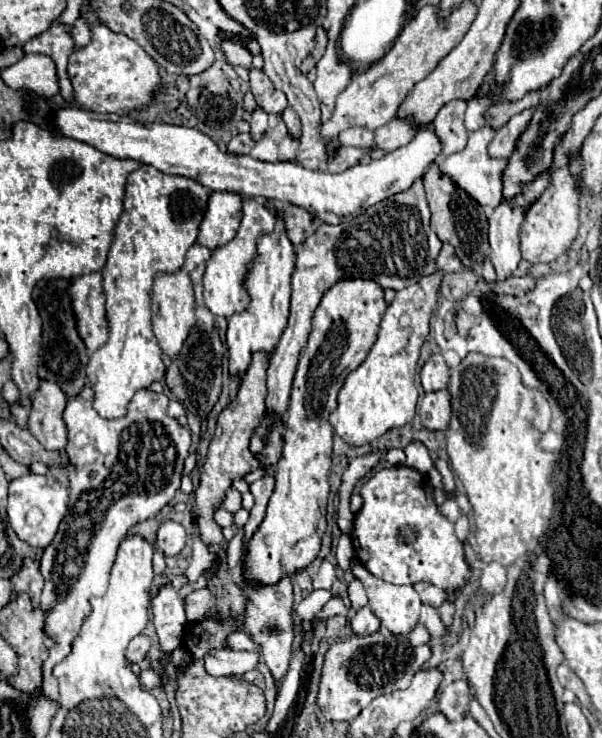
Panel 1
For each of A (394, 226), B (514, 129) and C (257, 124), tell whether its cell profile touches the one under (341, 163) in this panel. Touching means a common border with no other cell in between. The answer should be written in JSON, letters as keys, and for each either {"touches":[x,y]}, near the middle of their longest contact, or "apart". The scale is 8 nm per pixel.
{"A":"apart","B":"apart","C":"apart"}

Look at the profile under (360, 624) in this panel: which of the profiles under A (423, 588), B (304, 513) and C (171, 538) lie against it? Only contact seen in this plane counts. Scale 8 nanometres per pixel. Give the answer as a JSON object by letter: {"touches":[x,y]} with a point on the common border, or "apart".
{"A":"apart","B":"apart","C":"apart"}

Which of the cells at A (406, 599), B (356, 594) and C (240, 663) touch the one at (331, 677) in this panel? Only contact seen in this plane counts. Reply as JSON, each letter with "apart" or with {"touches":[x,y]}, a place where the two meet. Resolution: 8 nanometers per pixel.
{"A":{"touches":[393,633]},"B":"apart","C":"apart"}

